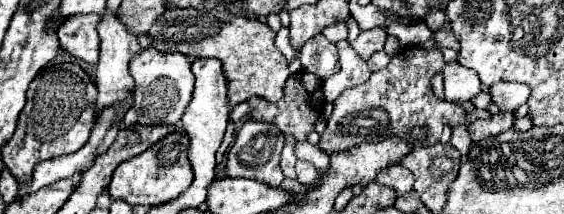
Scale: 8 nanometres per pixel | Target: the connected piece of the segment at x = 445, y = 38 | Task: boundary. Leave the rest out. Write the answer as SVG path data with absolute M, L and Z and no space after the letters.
M444 23L438 31L432 31L432 37L434 37L434 41L438 43L438 45L442 45L442 47L450 47L450 49L458 49L460 45L458 45L458 39L452 35L452 31L450 31L450 23Z

